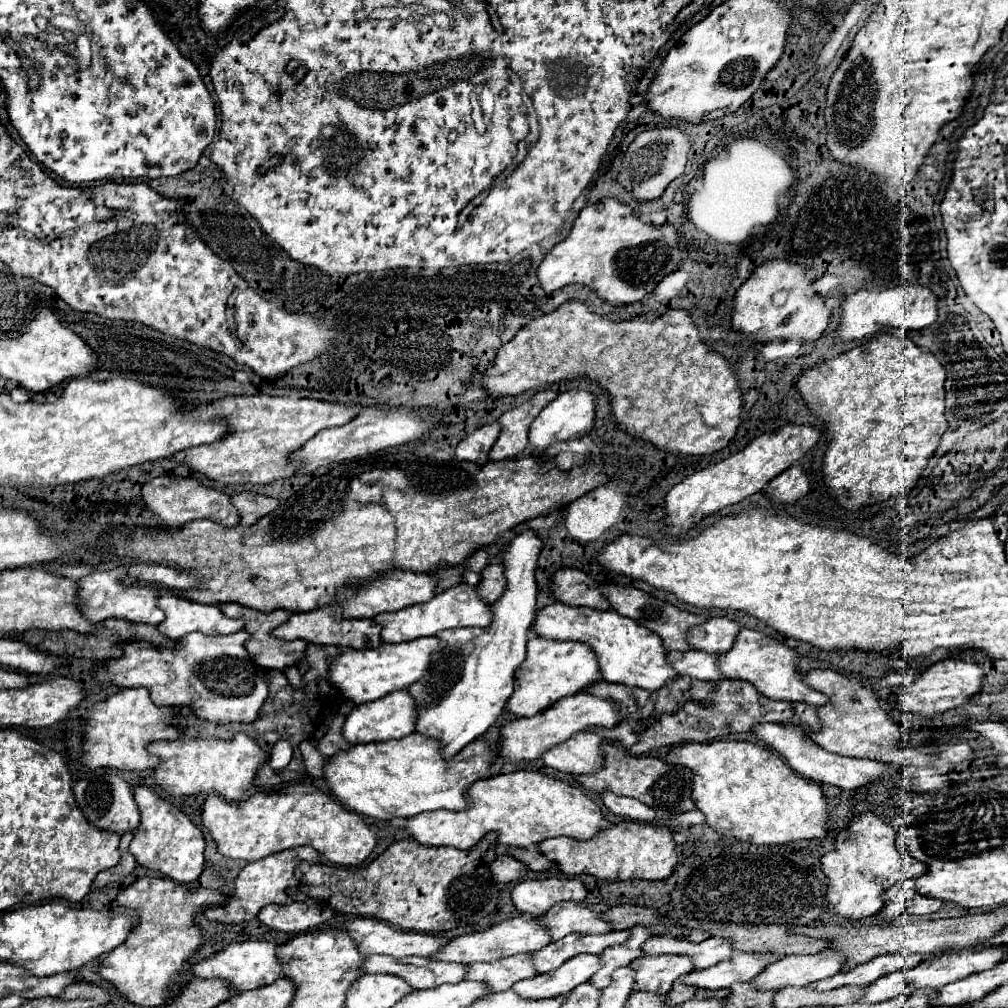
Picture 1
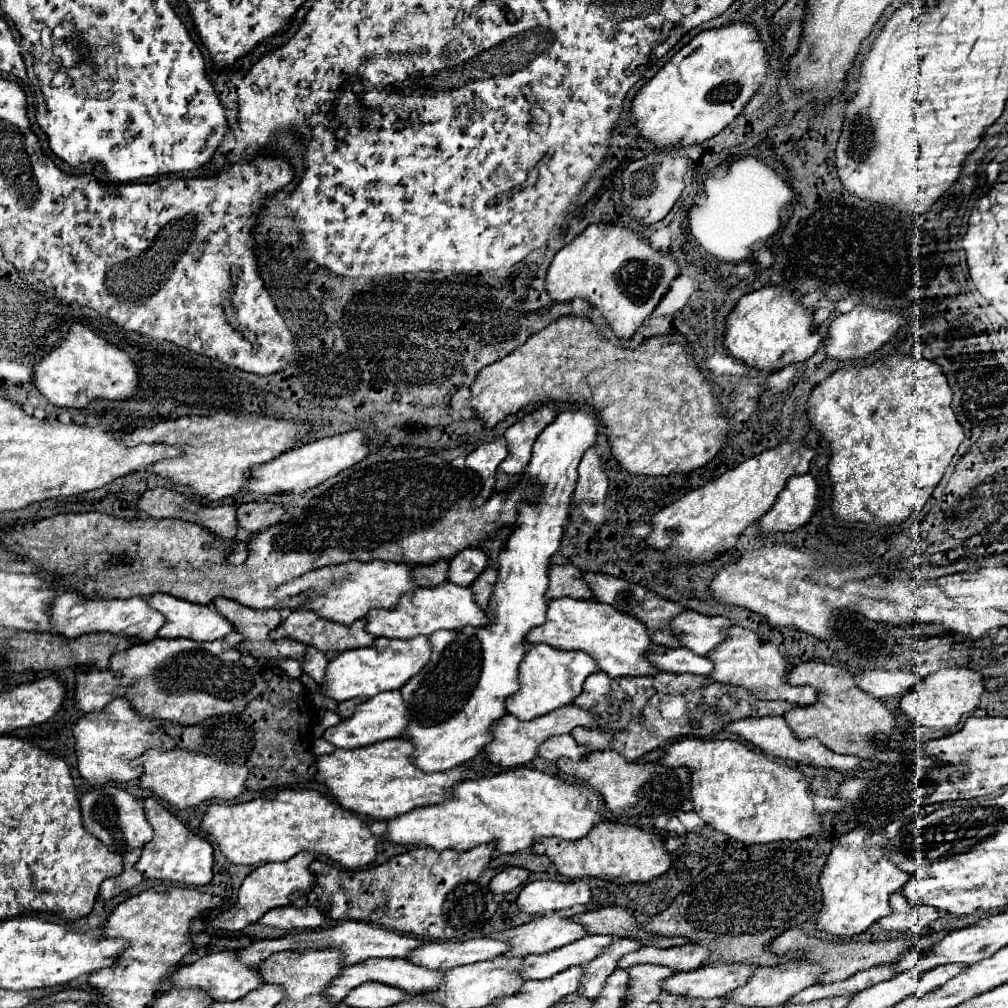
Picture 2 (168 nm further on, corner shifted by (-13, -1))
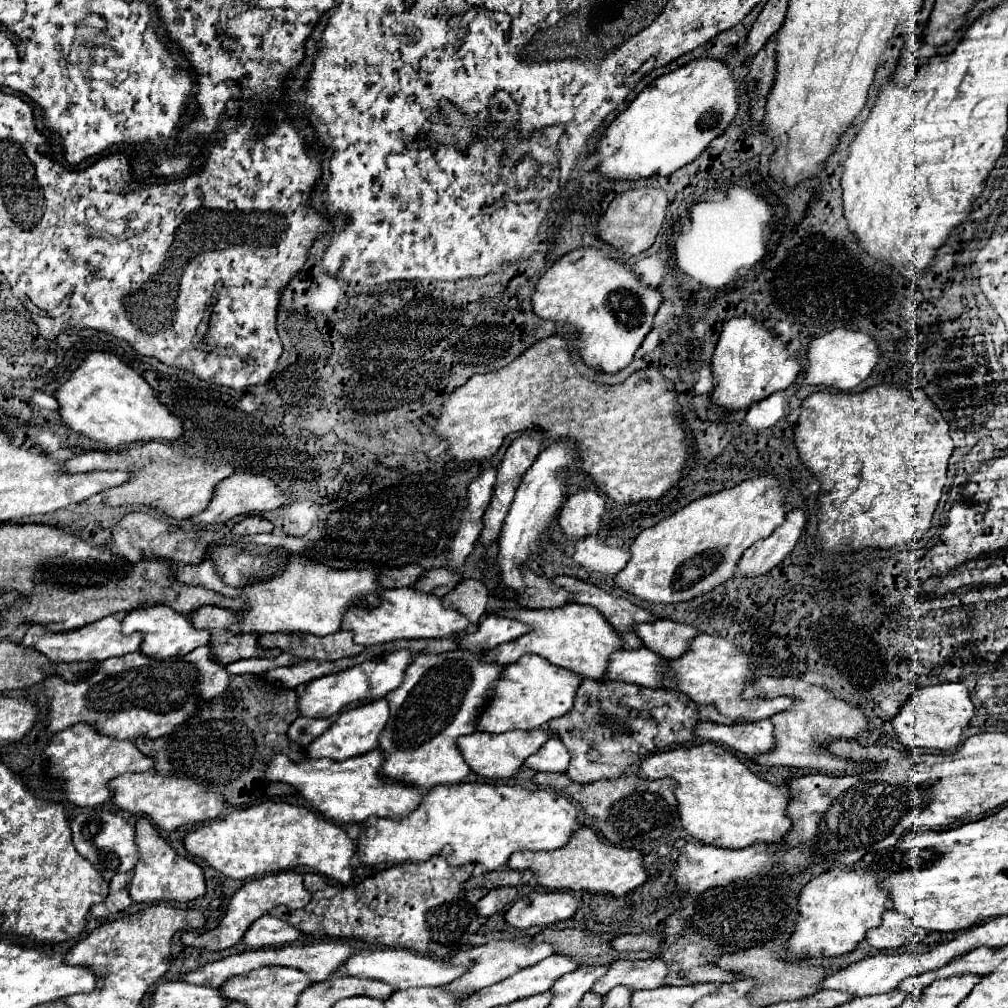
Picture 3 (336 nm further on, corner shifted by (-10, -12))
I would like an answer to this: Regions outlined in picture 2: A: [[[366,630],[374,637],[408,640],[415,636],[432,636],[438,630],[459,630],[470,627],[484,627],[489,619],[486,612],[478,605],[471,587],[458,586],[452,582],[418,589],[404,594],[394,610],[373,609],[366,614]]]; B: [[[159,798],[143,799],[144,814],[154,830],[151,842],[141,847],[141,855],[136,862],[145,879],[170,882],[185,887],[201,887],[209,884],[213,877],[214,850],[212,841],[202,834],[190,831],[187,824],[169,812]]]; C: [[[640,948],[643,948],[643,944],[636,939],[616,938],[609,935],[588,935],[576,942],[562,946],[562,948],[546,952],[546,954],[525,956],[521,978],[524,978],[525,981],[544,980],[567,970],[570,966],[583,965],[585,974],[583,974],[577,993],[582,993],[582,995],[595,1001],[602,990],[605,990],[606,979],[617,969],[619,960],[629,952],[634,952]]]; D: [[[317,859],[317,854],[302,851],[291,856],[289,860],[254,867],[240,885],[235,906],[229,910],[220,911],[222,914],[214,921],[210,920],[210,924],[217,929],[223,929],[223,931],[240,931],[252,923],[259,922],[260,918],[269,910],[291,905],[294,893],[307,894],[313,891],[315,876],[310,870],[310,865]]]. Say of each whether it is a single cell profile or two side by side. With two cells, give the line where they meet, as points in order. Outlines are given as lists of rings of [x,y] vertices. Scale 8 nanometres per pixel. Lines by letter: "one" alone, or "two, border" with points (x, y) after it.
A: one
B: one
C: two, border (617, 938), (600, 953), (584, 966)
D: one

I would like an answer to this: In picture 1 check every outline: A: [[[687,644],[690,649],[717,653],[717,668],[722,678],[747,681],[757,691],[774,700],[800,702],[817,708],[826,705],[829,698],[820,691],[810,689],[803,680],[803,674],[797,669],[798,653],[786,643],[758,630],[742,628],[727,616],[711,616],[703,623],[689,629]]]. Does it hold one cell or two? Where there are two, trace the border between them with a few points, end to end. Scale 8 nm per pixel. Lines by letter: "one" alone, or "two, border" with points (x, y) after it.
A: two, border (742, 628), (736, 635), (732, 647), (719, 654)

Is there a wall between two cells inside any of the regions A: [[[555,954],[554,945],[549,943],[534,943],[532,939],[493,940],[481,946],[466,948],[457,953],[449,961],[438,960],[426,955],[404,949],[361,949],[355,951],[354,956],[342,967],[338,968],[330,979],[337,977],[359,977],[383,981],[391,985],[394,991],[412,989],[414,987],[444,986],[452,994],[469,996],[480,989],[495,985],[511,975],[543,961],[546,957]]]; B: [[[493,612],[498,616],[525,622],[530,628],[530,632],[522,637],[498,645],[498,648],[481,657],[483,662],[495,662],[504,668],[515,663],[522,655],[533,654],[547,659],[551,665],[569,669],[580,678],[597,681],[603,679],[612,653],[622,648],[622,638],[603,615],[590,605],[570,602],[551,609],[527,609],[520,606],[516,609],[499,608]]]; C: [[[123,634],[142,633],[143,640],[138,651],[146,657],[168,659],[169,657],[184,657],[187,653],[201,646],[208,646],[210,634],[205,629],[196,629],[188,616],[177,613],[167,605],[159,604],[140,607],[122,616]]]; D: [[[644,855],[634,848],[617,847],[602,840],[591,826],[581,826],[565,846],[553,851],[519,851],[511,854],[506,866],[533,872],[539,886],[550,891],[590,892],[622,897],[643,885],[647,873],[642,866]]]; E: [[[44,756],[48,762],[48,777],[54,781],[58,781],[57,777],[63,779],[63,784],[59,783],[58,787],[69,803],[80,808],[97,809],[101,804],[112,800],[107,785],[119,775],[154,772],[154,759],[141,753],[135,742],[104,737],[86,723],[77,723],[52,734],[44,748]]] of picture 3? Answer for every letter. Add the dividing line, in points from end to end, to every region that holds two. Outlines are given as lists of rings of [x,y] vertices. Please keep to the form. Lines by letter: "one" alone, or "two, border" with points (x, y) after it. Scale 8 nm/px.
A: two, border (448, 961), (464, 965), (466, 970), (461, 976), (443, 985)
B: one
C: one
D: one
E: one

